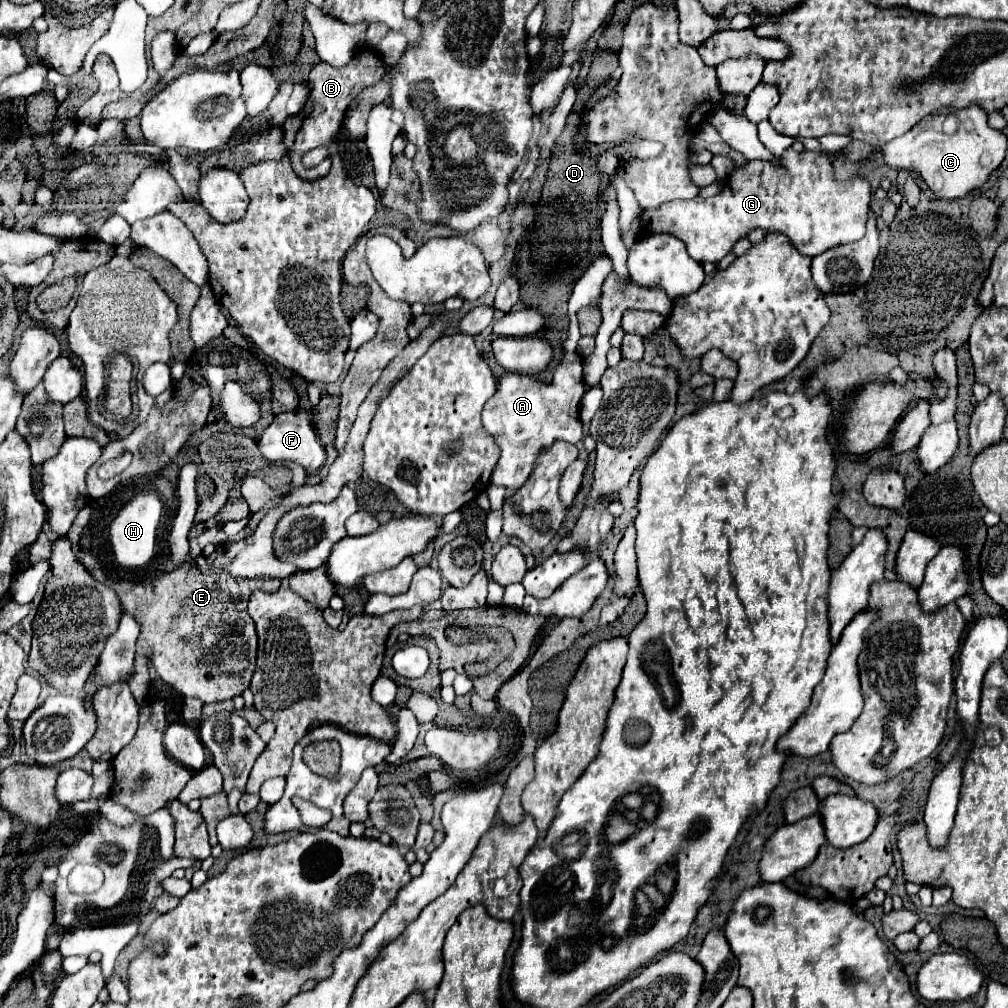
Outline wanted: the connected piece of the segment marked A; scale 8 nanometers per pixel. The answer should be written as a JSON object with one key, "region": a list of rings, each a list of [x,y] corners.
{"region":[[[574,352],[564,354],[564,358],[574,358],[574,362],[562,360],[550,384],[542,384],[534,376],[520,374],[504,374],[500,378],[496,394],[486,402],[482,412],[484,430],[498,442],[502,450],[498,466],[490,476],[490,484],[518,490],[532,472],[540,448],[550,446],[554,440],[578,444],[584,438],[582,422],[578,420],[578,404],[586,390],[582,378],[582,356]]]}

